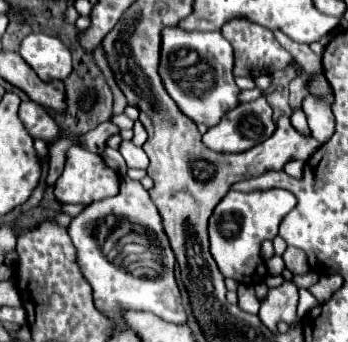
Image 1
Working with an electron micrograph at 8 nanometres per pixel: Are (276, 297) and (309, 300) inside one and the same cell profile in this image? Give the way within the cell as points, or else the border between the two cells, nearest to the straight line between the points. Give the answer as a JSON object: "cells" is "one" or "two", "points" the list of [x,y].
{"cells":"two","points":[[299,289],[299,306],[297,314],[299,314],[300,317],[302,317]]}

